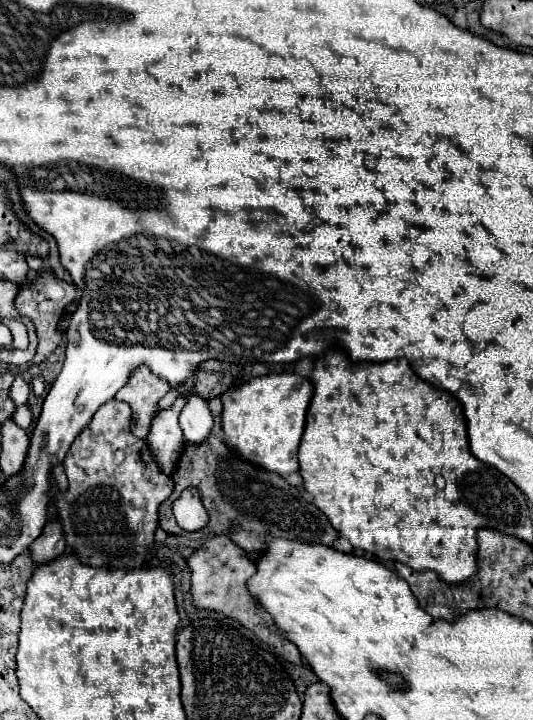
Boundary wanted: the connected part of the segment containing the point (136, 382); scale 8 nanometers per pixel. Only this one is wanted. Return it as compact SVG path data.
M141 365L129 375L129 381L125 383L125 387L115 395L115 399L125 401L133 411L131 433L135 437L145 439L149 421L153 419L153 415L157 411L155 409L157 401L165 395L167 389L169 389L169 385L161 377L149 373L149 367Z

